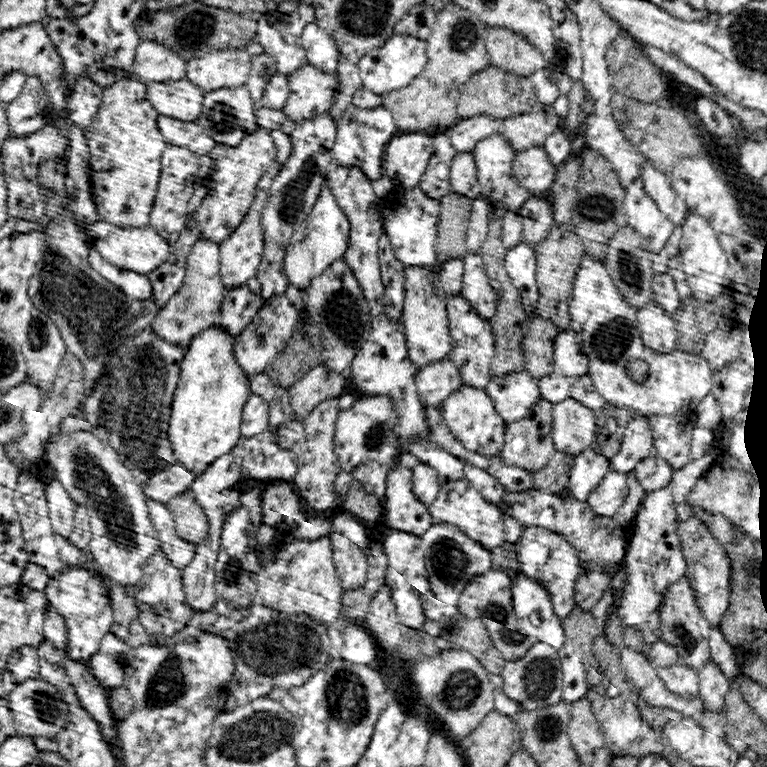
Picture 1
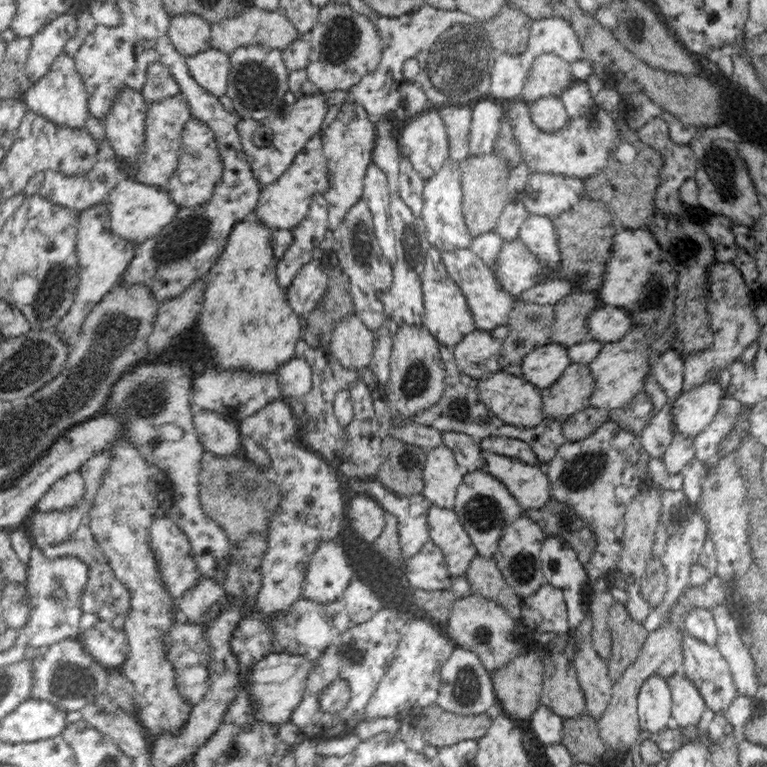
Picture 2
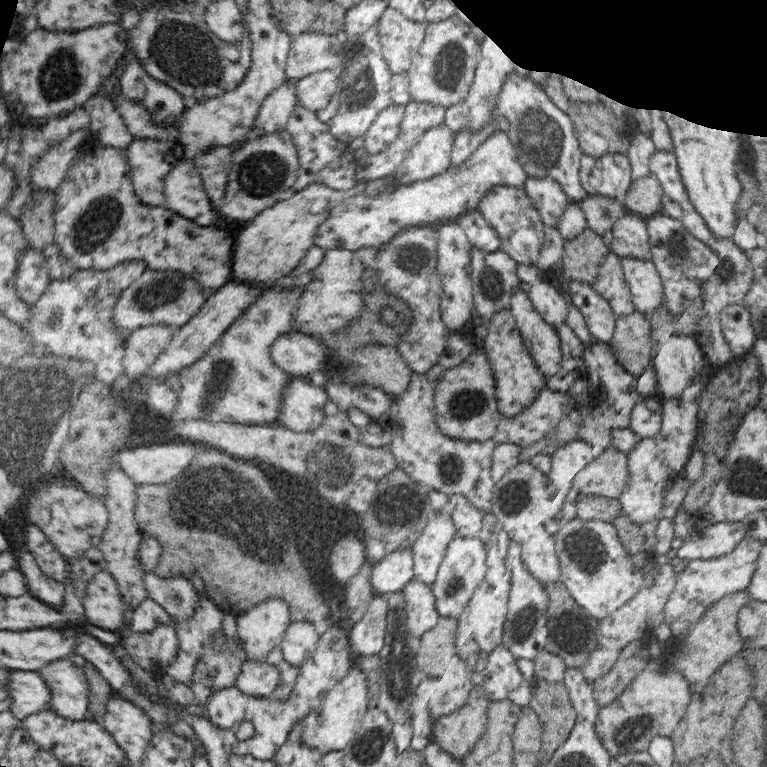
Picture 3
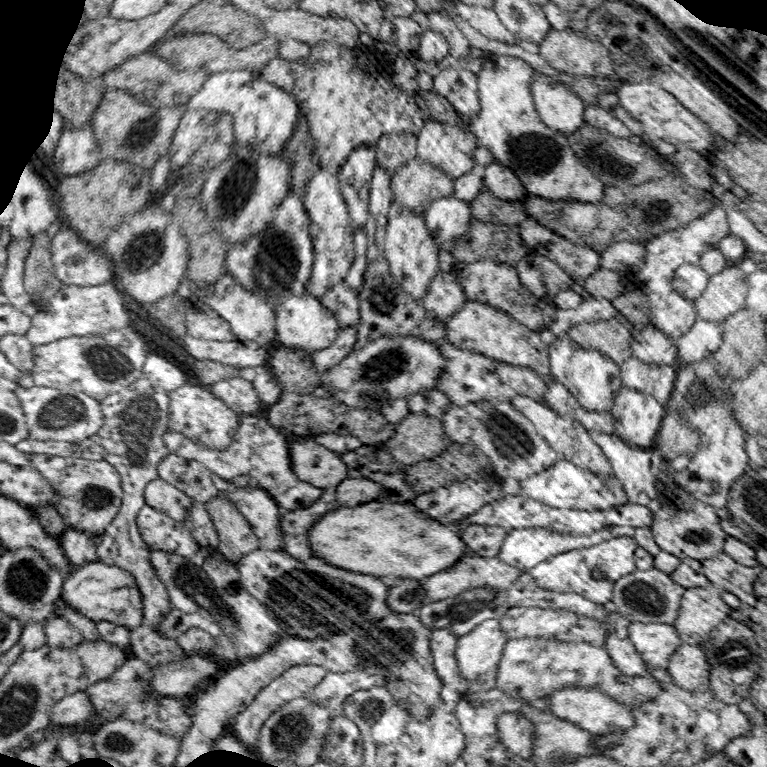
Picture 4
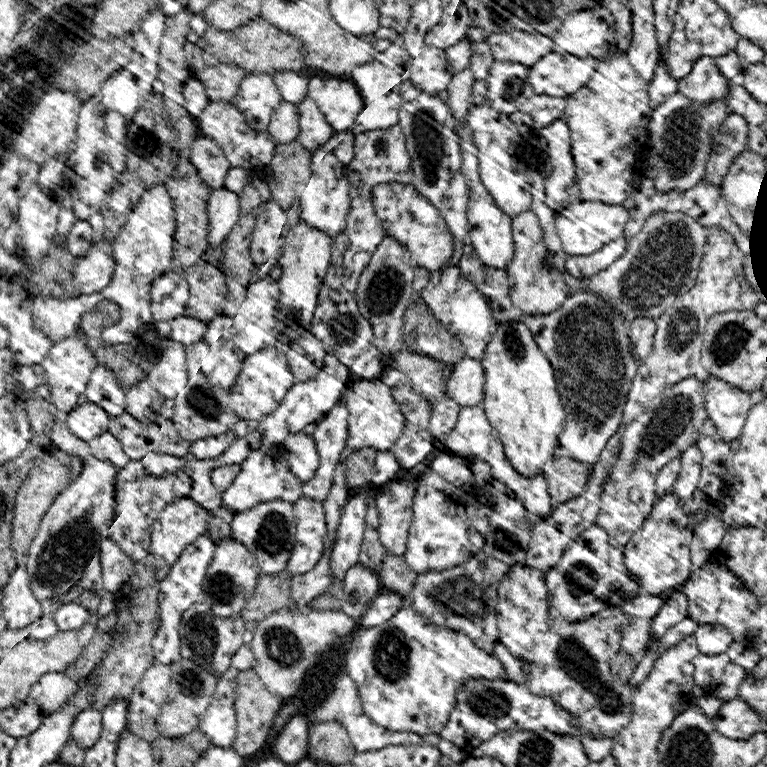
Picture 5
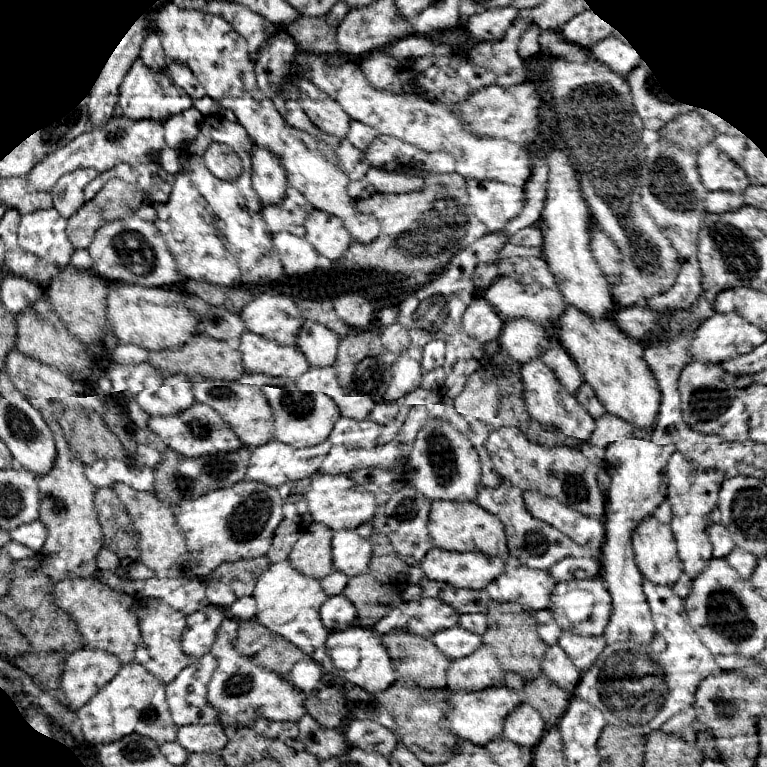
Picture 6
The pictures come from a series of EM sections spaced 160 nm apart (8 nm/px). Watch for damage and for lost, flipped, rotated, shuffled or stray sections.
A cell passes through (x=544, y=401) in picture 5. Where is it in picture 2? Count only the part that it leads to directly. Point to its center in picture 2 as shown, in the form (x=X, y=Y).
(x=248, y=318)

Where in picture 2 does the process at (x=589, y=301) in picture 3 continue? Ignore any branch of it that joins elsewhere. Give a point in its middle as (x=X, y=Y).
(x=536, y=231)

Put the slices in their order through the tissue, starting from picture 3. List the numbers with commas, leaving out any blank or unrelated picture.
3, 6, 2, 4, 1, 5

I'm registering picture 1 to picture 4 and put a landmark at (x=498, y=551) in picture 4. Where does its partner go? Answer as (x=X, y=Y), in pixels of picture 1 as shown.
(x=227, y=277)

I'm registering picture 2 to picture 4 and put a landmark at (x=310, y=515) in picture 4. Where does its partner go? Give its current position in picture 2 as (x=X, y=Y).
(x=262, y=411)

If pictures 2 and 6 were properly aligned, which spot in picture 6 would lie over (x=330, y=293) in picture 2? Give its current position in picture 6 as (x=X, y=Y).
(x=521, y=409)

